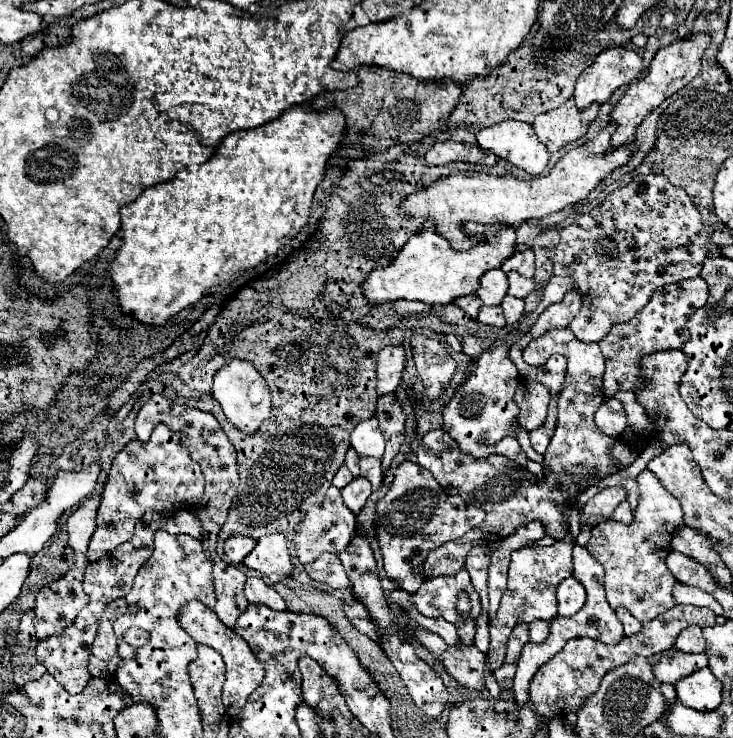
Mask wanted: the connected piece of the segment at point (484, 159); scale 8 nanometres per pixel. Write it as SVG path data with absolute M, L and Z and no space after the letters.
M456 141L436 143L426 153L426 163L428 165L450 165L454 161L464 161L464 163L494 167L498 159L496 159L494 153L488 153L486 149L480 149L478 145L456 143Z

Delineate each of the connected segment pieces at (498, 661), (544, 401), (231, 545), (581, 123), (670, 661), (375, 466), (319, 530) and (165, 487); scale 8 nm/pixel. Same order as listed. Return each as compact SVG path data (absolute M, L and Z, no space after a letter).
M566 533L564 539L556 541L550 547L522 547L520 551L512 551L510 571L508 571L508 589L502 595L496 617L490 619L490 647L488 647L488 667L490 673L498 671L504 663L506 643L516 623L532 623L536 619L554 619L558 609L556 587L562 579L572 575L572 533Z
M524 381L524 383L520 383L520 389L516 389L516 403L520 407L518 423L524 429L534 431L536 427L540 427L544 423L546 409L550 403L550 393L540 383Z
M230 537L224 541L224 553L232 563L240 563L244 561L244 557L254 549L256 541L252 537Z
M566 101L556 111L550 111L550 121L544 121L544 127L534 127L534 133L546 145L548 153L554 153L566 143L580 139L588 129L590 121L586 113L578 111L574 101Z
M674 649L664 653L660 657L660 661L654 665L654 673L656 673L656 679L660 683L670 683L670 685L676 685L676 681L692 675L694 671L706 667L708 661L706 661L706 655L704 653L676 653Z
M360 459L360 475L370 481L372 491L376 491L382 485L382 469L380 469L380 459Z
M330 487L326 491L324 501L320 505L310 507L304 513L302 521L296 525L294 531L296 531L294 543L296 543L298 561L300 563L310 563L310 561L316 561L316 557L320 557L320 553L334 553L334 555L338 555L340 549L346 549L348 541L356 533L356 515L344 505L344 501L340 497L340 489Z
M156 425L146 443L130 441L114 459L104 485L104 497L98 509L98 527L88 547L88 559L96 561L104 557L120 543L132 537L136 521L146 509L172 511L182 507L194 507L204 493L204 475L200 465L190 457L188 449L180 441L178 431L170 431L166 425Z

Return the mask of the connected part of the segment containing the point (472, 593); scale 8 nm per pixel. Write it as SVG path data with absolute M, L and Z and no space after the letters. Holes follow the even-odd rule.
M460 569L460 571L458 571L456 575L452 575L452 577L440 575L440 577L424 579L424 583L420 585L420 589L412 595L412 601L414 601L416 609L418 609L422 615L426 615L426 617L444 617L446 621L454 623L456 627L460 627L460 625L464 623L464 633L458 633L458 635L460 635L462 643L472 645L472 641L474 641L474 633L476 633L476 619L478 619L478 615L480 615L480 597L478 597L476 589L472 589L470 575L468 575L466 569ZM460 593L466 593L468 599L472 601L468 617L462 617L462 615L458 613L458 609L456 609L456 601L458 601L458 597L460 597Z

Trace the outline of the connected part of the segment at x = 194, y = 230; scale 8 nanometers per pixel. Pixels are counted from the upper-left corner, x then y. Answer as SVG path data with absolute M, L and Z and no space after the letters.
M294 105L284 117L268 125L228 135L208 163L190 165L172 181L152 185L136 201L120 207L122 245L108 271L122 313L146 325L166 325L178 311L198 303L204 295L222 291L242 271L254 269L274 255L288 235L296 233L296 227L302 231L308 223L314 191L324 177L328 157L344 135L344 127L344 115L338 109L318 113Z

